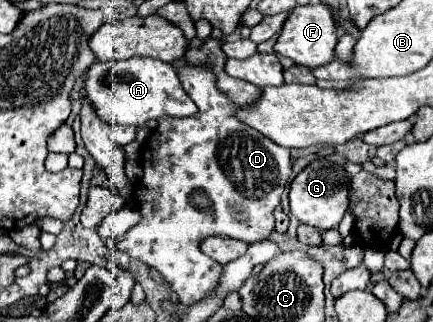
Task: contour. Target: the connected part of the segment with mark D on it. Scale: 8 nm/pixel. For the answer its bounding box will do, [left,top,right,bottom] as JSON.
[109,59,291,305]

